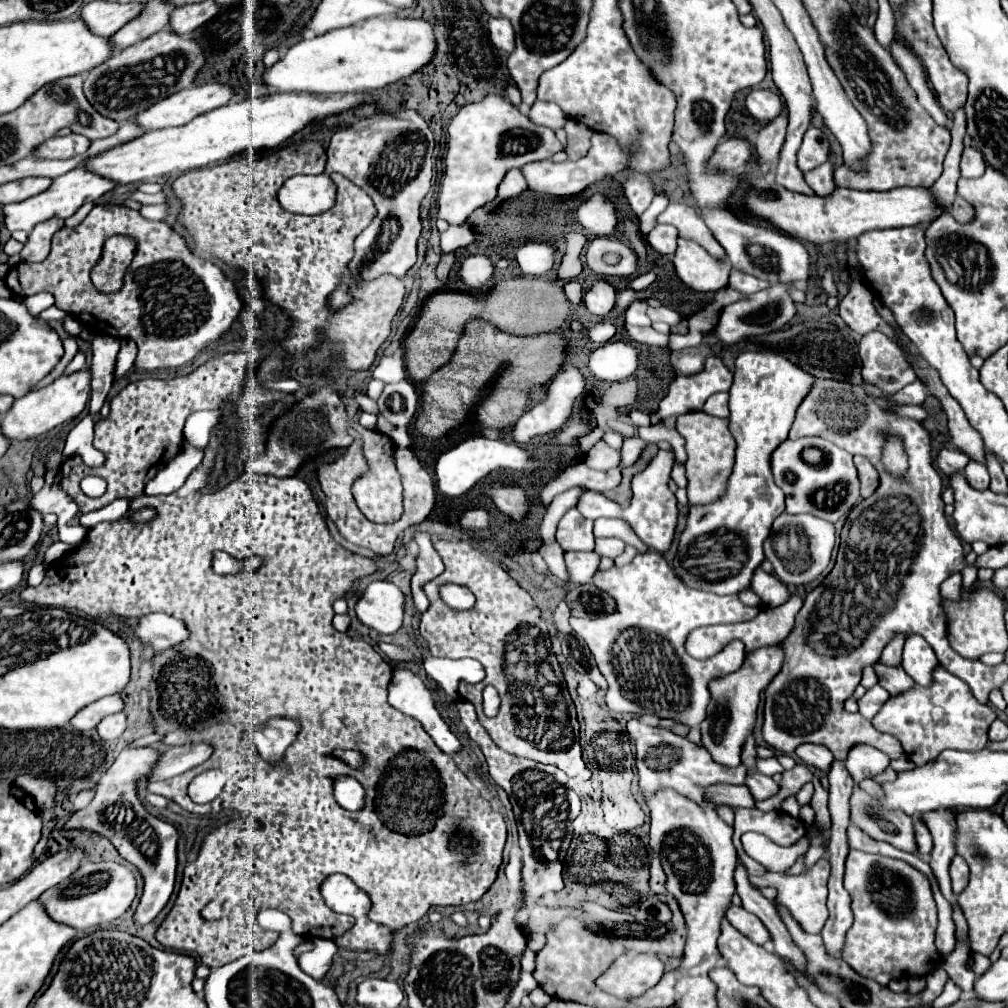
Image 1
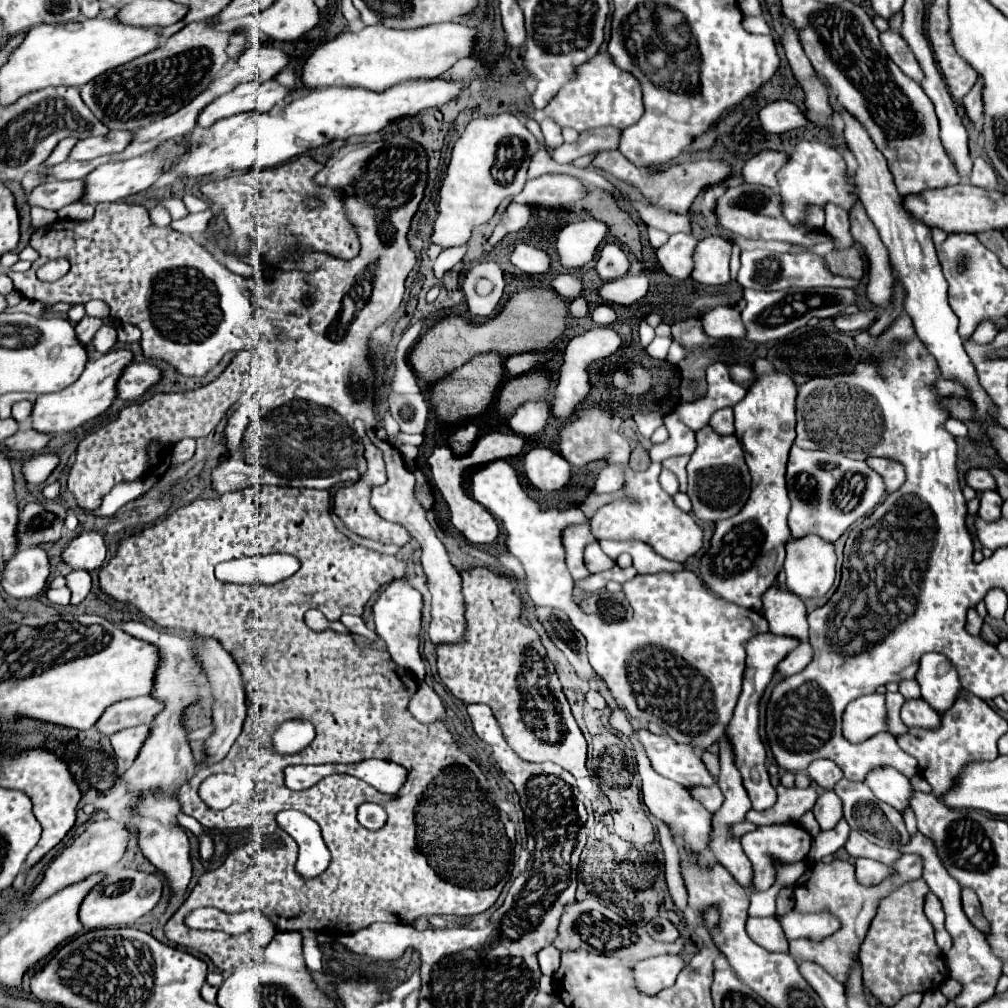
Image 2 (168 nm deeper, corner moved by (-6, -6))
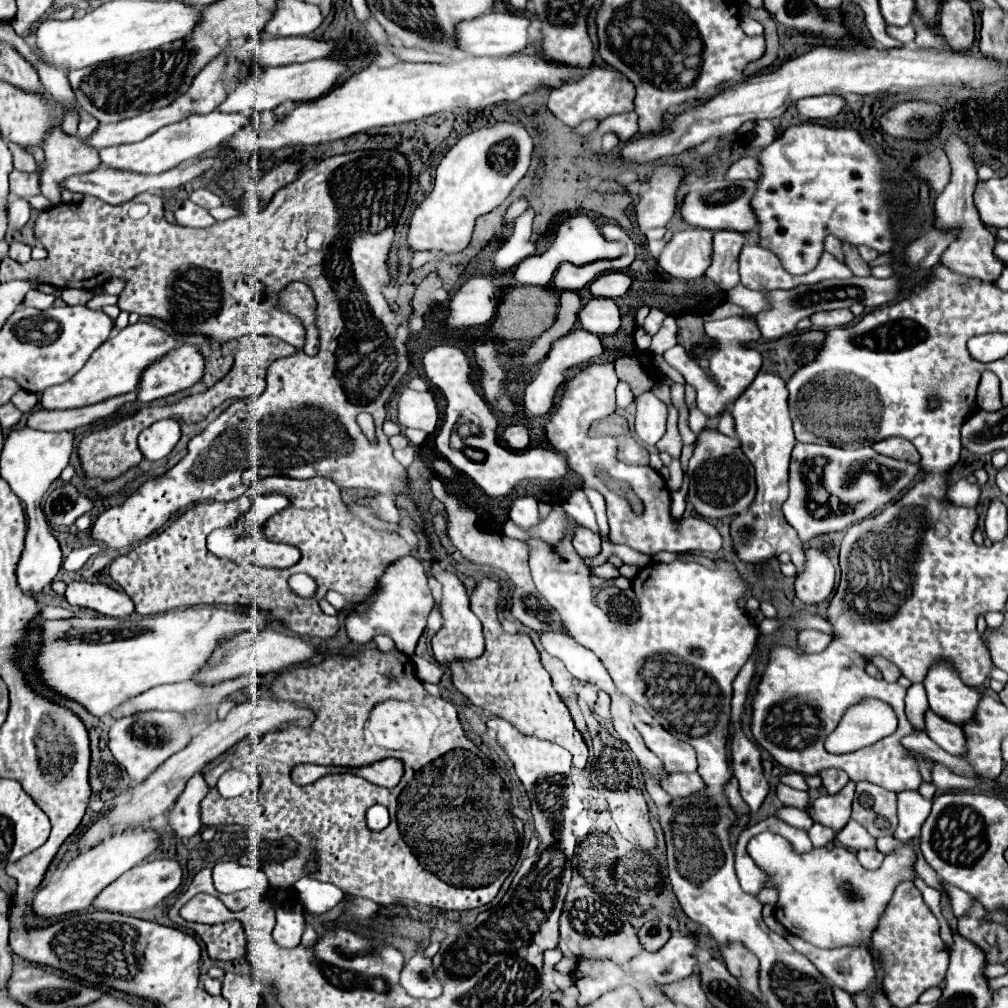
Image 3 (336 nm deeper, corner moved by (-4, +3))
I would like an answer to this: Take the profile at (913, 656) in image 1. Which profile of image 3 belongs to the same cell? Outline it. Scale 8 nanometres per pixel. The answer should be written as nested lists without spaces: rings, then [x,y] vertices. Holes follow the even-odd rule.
[[[938,662],[930,668],[924,686],[928,692],[930,710],[952,724],[964,726],[974,716],[982,692],[966,686],[956,676],[956,670],[948,662]]]

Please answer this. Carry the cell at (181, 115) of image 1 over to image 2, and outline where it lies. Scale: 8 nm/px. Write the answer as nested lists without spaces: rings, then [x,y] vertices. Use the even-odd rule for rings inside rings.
[[[276,79],[264,81],[264,83],[242,83],[228,91],[226,95],[220,95],[214,99],[214,103],[208,103],[202,109],[202,115],[198,115],[200,127],[210,127],[222,117],[230,117],[242,111],[258,111],[266,113],[270,107],[280,103],[288,95],[288,89],[282,87]]]

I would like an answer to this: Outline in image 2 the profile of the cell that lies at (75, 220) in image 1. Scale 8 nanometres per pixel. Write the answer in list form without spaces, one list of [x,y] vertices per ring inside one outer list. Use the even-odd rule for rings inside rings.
[[[72,203],[72,205],[66,205],[58,211],[58,217],[60,219],[92,219],[94,217],[94,205],[84,205],[84,203]]]

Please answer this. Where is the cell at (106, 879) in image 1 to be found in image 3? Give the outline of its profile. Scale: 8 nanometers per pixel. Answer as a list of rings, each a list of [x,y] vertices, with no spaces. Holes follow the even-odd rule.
[[[152,860],[152,862],[142,862],[122,874],[116,882],[112,882],[108,888],[104,888],[96,900],[94,908],[96,910],[106,910],[106,912],[122,912],[122,914],[136,914],[148,908],[158,906],[166,896],[170,896],[182,882],[182,868],[176,860]]]

